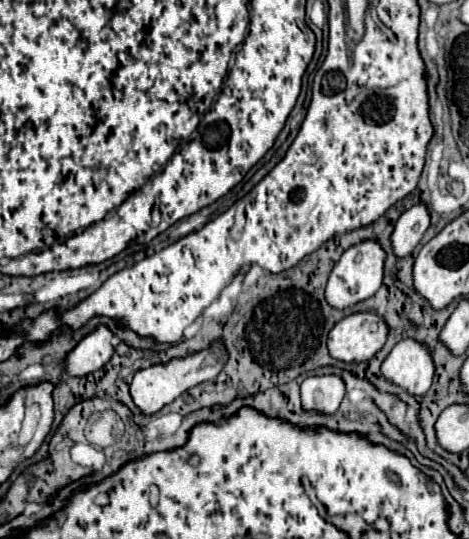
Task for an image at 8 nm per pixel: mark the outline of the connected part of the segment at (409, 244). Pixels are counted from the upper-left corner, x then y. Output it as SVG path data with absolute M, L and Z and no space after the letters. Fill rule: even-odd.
M415 203L411 209L407 209L395 223L395 231L391 235L395 255L407 257L419 245L429 225L431 225L431 215L425 203Z

